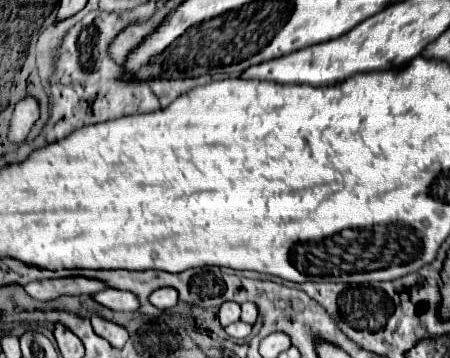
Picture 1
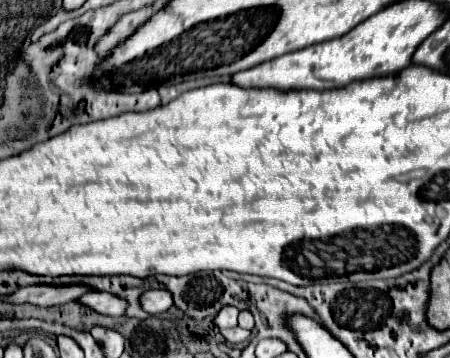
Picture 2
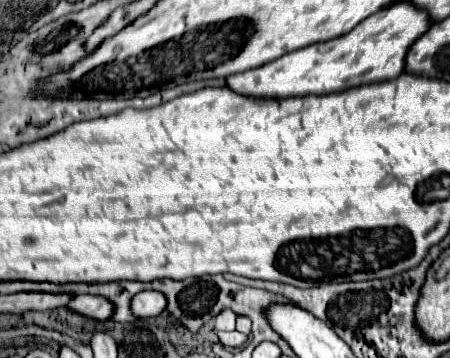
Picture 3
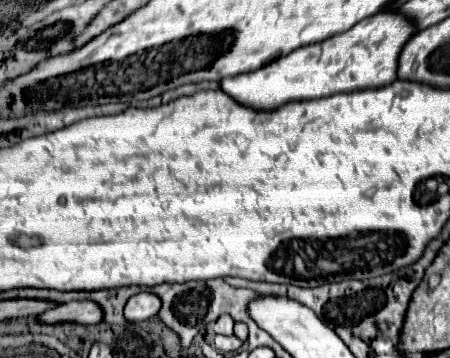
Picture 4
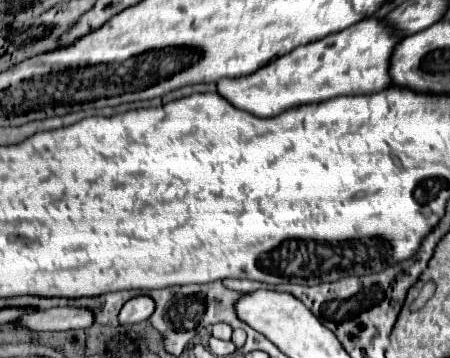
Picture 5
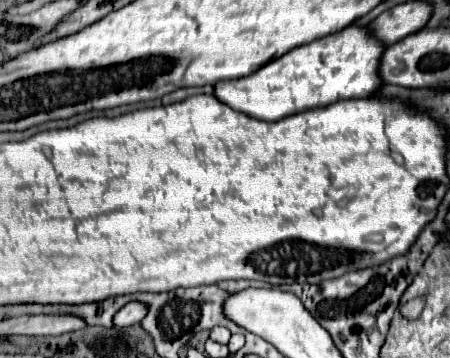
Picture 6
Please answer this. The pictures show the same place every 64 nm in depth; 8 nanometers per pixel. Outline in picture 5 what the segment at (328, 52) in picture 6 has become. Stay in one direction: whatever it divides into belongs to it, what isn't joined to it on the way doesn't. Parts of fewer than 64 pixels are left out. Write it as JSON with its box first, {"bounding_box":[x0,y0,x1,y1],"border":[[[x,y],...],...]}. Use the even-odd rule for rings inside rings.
{"bounding_box":[218,18,400,118],"border":[[[366,18],[338,34],[300,46],[248,76],[224,78],[218,82],[218,92],[236,108],[262,118],[276,116],[300,104],[324,102],[334,96],[380,92],[392,84],[388,64],[392,48],[396,48],[398,42],[400,40],[388,36],[388,28],[384,28],[380,20]]]}

